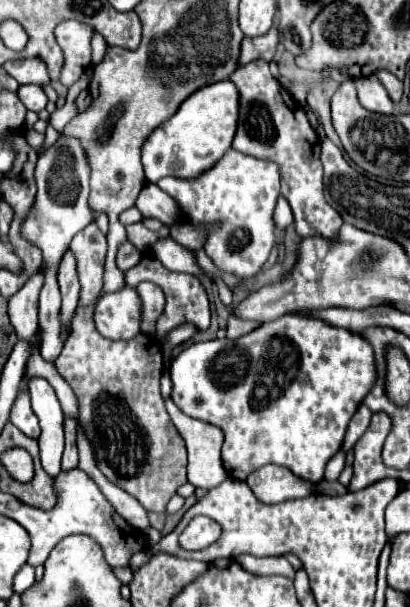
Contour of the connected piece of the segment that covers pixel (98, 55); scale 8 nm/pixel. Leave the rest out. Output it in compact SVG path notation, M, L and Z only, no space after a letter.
M94 31L94 37L92 37L92 63L94 63L94 65L100 63L104 51L106 51L106 41L104 41L104 37L100 37L100 33Z

